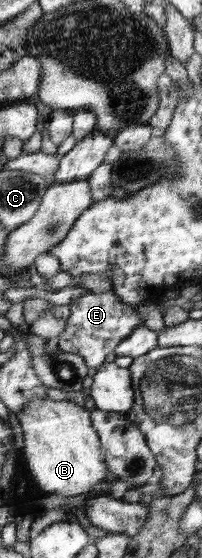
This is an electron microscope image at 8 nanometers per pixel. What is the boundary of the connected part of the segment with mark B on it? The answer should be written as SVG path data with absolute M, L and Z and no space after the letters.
M49 395L34 396L26 407L18 411L18 421L24 433L25 463L32 475L32 485L38 486L42 491L57 496L80 495L94 491L94 485L106 477L106 465L102 449L101 439L98 439L97 429L94 428L93 419L90 419L90 411L70 403L70 400L54 400Z

